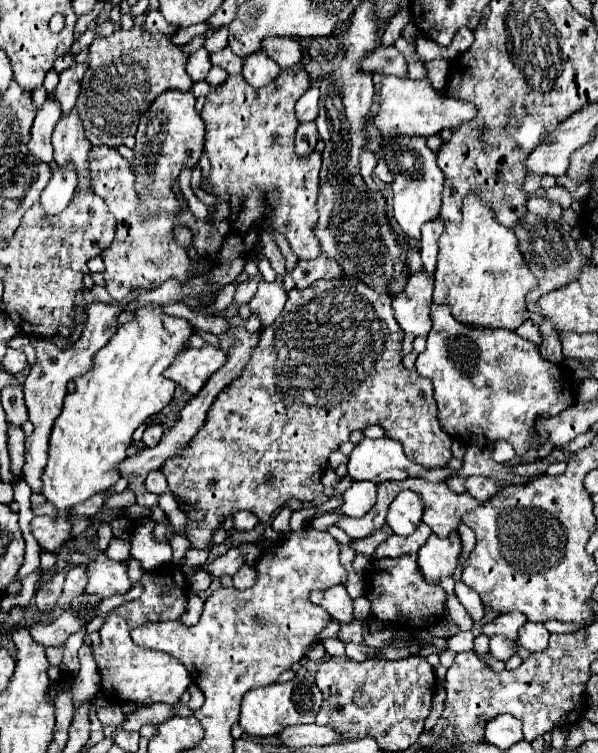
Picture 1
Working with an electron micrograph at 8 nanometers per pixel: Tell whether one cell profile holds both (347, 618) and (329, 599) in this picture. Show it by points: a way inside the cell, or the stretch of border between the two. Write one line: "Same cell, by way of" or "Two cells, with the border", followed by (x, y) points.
Same cell, by way of (336, 610)

